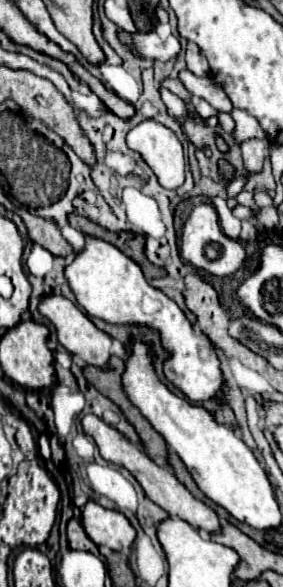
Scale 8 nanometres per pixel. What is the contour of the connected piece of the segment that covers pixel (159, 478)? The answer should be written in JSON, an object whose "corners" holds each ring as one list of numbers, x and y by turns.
{"corners":[[84,415,84,417,80,419,80,423,82,423,84,433,88,433,88,435,96,441,96,445,98,445,98,449,100,449,100,455,102,455,106,461,110,461,110,463,122,465,124,469,128,469,128,471,138,479,138,483,142,485,144,493,146,493,156,505,160,505,170,517,184,519,184,521,188,521,194,529,202,529,202,531,208,531,208,533,218,531,218,525,220,525,218,515,216,515,208,505,204,505,202,501,198,501,198,499,176,479,176,475,174,475,170,469,158,467,152,459,148,459,148,457,140,451,138,445,132,445,124,435,120,435,116,429,112,429,108,423,104,423,100,417,96,417,96,415]]}

